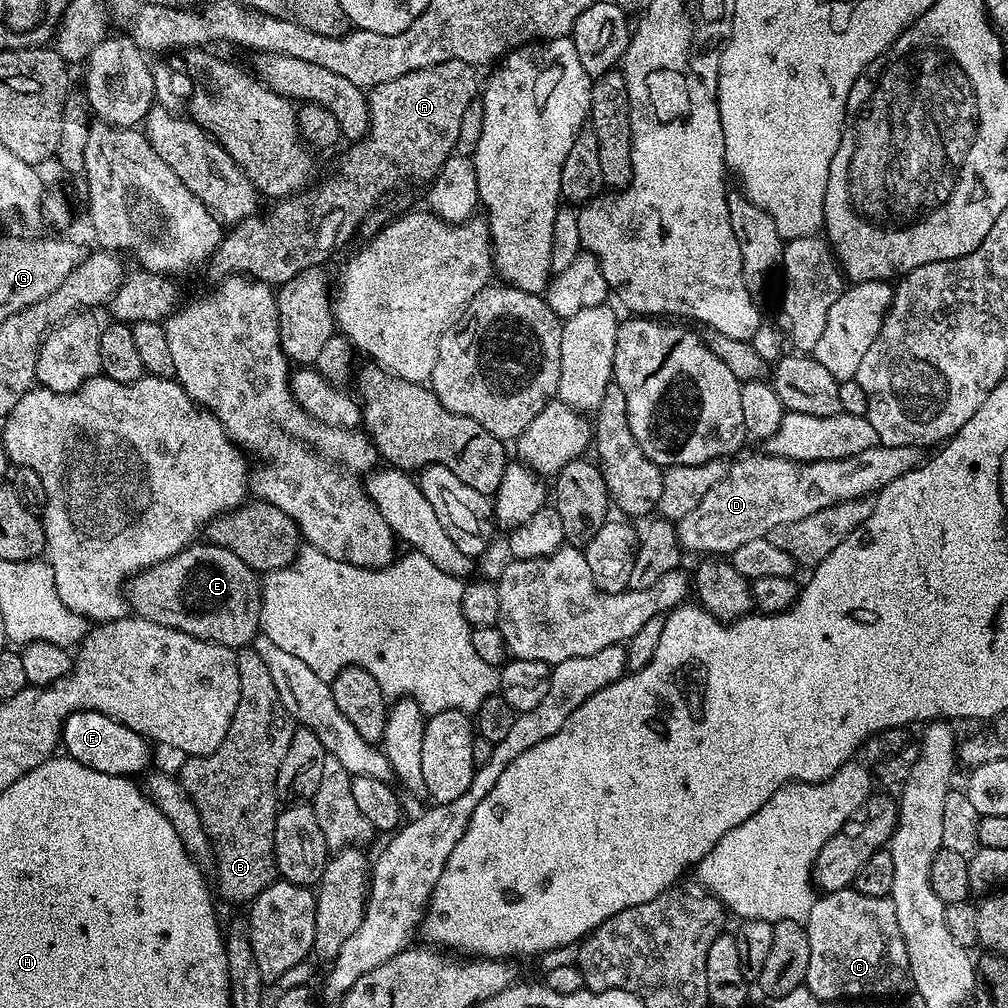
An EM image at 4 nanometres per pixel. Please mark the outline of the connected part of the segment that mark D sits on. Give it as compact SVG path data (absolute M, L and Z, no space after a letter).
M877 446L841 460L741 455L735 461L737 464L729 467L722 482L715 484L710 494L686 518L679 520L681 549L704 552L700 554L730 554L746 542L765 539L778 526L810 518L810 514L841 504L843 500L871 497L921 463L920 452L916 446Z

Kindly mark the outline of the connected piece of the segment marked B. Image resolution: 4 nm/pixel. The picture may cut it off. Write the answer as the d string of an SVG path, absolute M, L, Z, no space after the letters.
M255 647L239 649L236 661L240 702L230 730L214 754L187 757L178 779L200 815L211 855L216 855L216 884L221 894L232 904L248 906L278 876L274 854L278 766L290 750L297 725L282 706L282 698L274 690L274 678L270 678L270 670L258 658Z

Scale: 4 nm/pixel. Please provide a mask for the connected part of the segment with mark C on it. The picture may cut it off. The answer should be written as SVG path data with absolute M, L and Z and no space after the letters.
M852 886L837 892L825 892L812 904L806 927L810 966L806 970L804 984L820 1002L840 1000L843 996L892 996L909 987L906 942L902 938L902 930L898 930L898 914L891 898L870 898L870 894L862 894Z

